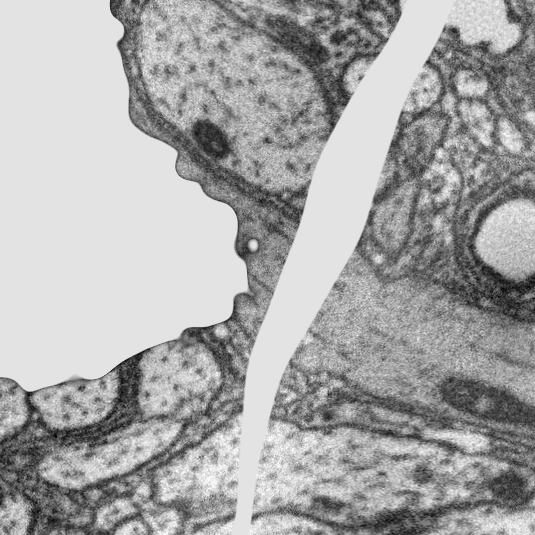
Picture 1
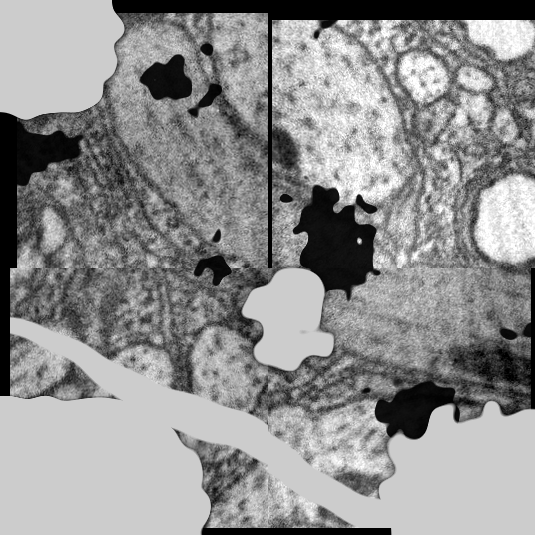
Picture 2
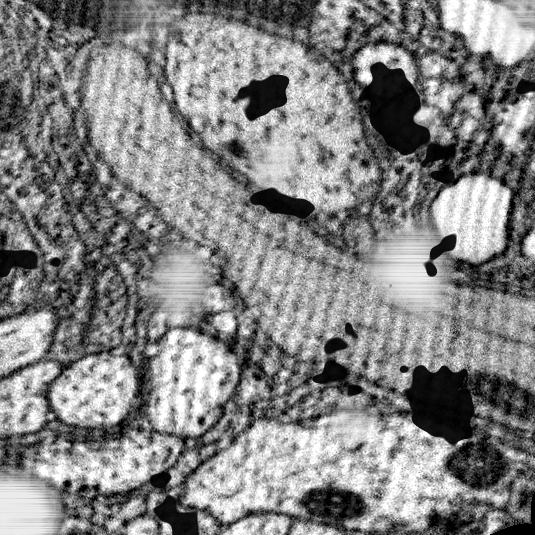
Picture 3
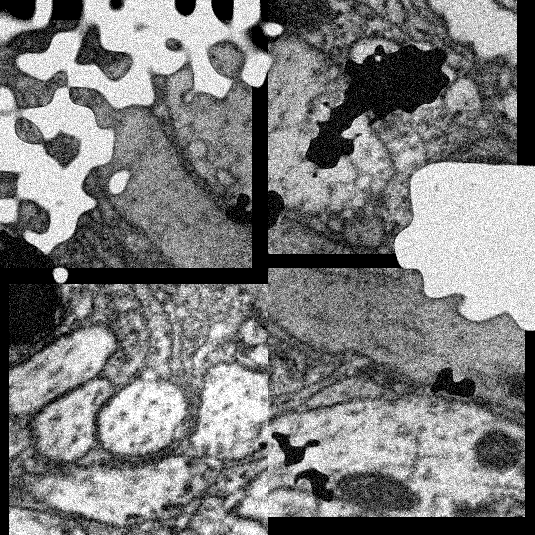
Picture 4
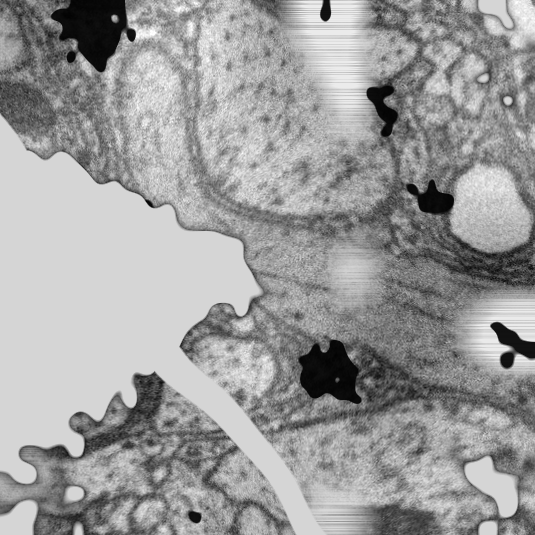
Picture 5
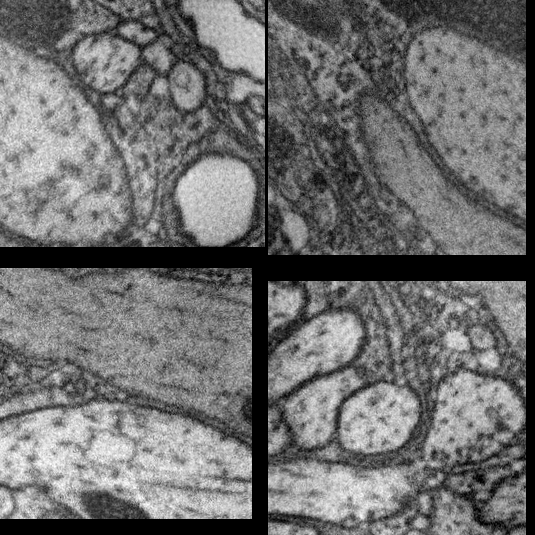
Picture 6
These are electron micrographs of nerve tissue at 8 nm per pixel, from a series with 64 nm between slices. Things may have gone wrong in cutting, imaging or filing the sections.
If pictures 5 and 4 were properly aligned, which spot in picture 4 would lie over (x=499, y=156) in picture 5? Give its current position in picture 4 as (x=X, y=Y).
(x=493, y=149)

